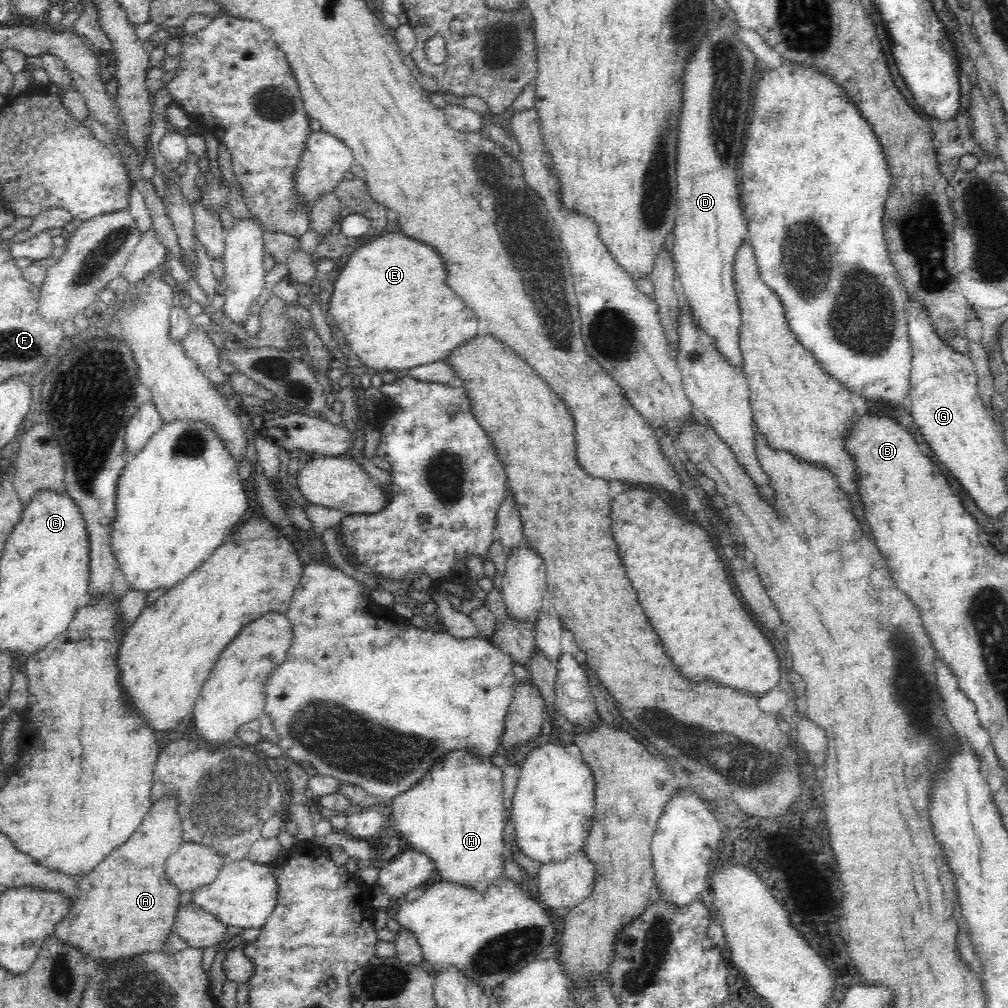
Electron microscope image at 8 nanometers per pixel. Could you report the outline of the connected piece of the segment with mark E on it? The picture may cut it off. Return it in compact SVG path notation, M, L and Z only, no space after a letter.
M386 234L356 249L342 265L330 298L329 312L340 330L341 343L372 372L409 370L448 357L458 346L476 338L479 320L448 286L442 256L428 244L404 234Z

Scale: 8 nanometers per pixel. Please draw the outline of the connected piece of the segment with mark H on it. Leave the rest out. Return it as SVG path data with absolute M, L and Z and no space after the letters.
M452 749L451 751L446 751L444 754L439 756L439 759L436 759L431 764L431 767L419 778L417 783L414 783L404 792L398 793L398 796L395 796L387 802L389 807L392 809L391 814L392 818L394 818L394 830L408 839L412 849L422 851L424 855L430 857L430 859L436 863L436 870L440 875L441 880L456 881L456 883L470 885L470 887L476 887L476 889L483 889L490 883L493 883L498 875L502 875L502 864L506 857L505 848L503 847L504 839L502 837L502 831L504 830L502 787L502 768L492 764L491 758L480 757L480 755L476 755L474 751L470 751L470 749Z

